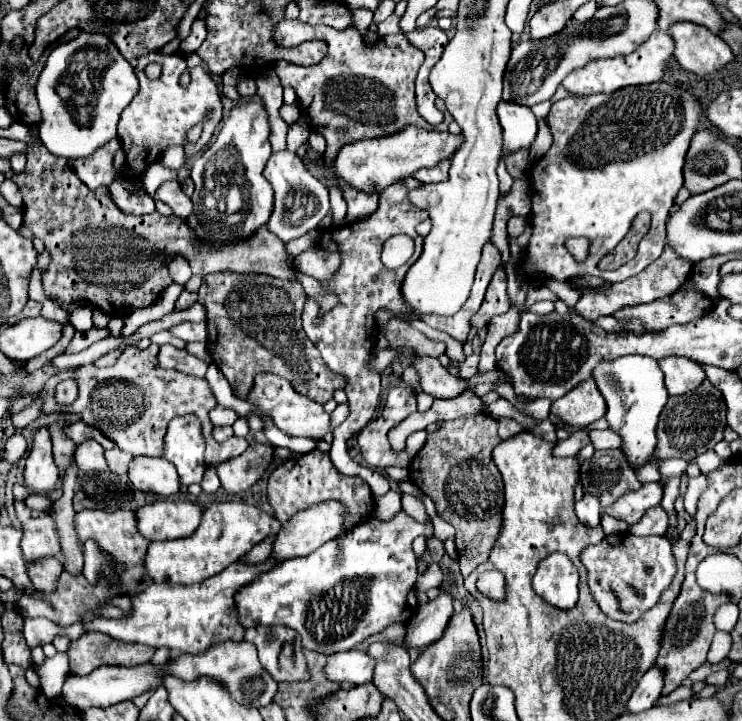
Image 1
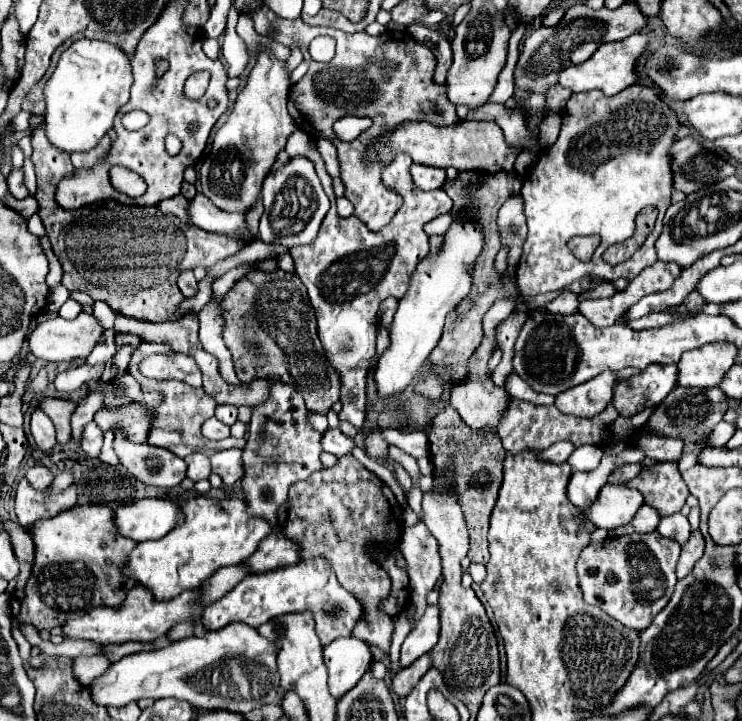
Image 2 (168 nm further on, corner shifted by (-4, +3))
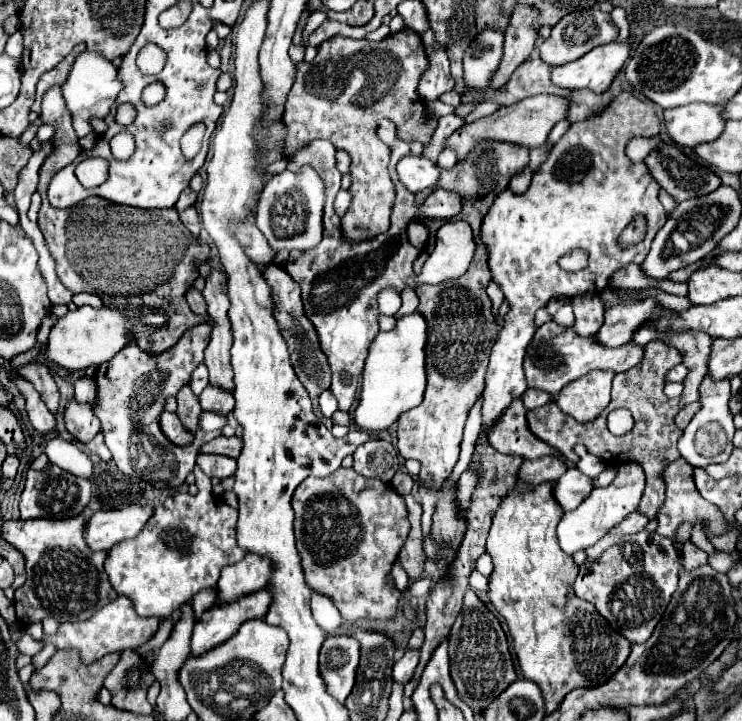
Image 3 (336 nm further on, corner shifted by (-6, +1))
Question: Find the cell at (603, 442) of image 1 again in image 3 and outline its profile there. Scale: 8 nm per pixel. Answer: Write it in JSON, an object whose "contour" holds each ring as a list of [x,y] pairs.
{"contour":[[[694,401],[694,403],[686,405],[686,407],[682,407],[682,409],[678,411],[678,415],[676,415],[676,425],[678,425],[680,429],[684,429],[684,427],[692,421],[692,417],[696,415],[698,409],[700,409],[700,401]]]}

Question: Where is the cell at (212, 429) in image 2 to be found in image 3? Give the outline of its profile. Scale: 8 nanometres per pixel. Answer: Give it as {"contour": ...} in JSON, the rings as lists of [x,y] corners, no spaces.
{"contour":[[[210,321],[192,327],[174,347],[156,357],[144,353],[134,341],[134,337],[130,337],[110,361],[98,367],[94,379],[98,383],[100,405],[94,409],[94,413],[102,423],[102,433],[112,453],[112,459],[122,473],[140,477],[156,489],[176,489],[186,481],[188,473],[192,473],[198,447],[222,435],[222,431],[199,429],[196,443],[178,447],[170,443],[158,427],[158,415],[164,411],[164,399],[168,395],[176,395],[180,387],[188,383],[194,367],[204,361],[204,347],[208,343],[208,335]]]}

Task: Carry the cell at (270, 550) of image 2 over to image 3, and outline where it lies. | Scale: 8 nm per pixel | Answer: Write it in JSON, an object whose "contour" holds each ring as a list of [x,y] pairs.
{"contour":[[[248,553],[242,561],[222,569],[218,581],[218,603],[228,603],[242,595],[262,589],[274,573],[270,559],[256,553]]]}

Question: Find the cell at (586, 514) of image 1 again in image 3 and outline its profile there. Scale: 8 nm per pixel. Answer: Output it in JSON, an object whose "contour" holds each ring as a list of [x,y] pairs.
{"contour":[[[570,467],[554,485],[554,497],[564,511],[576,509],[590,493],[594,485],[590,477],[580,473],[576,467]]]}

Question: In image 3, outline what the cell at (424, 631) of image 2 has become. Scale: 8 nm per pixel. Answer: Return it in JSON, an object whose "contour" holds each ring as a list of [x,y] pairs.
{"contour":[[[406,649],[404,657],[400,661],[396,661],[396,665],[394,665],[394,681],[408,683],[414,675],[418,659],[420,659],[420,649]]]}

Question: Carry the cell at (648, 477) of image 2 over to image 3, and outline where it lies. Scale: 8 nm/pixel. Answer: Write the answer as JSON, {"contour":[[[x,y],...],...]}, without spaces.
{"contour":[[[680,457],[676,461],[672,461],[664,471],[662,471],[662,479],[666,485],[666,497],[664,497],[664,505],[658,511],[658,533],[666,535],[668,539],[674,541],[674,531],[682,521],[690,521],[694,523],[696,519],[700,521],[710,521],[710,531],[716,535],[726,533],[726,521],[722,519],[722,513],[718,511],[718,507],[714,507],[712,503],[708,503],[706,499],[700,497],[698,489],[696,489],[694,479],[692,479],[692,467]]]}

